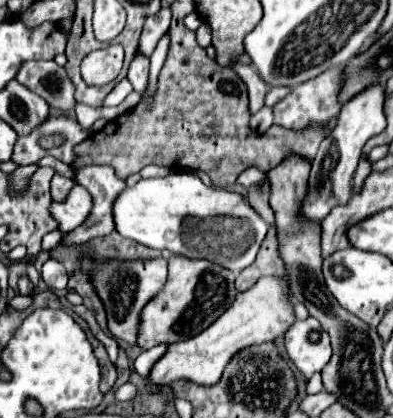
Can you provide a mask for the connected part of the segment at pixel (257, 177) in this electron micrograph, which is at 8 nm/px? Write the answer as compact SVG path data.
M246 167L246 171L238 175L238 183L244 185L246 189L250 189L250 187L254 187L254 185L258 187L258 185L262 185L264 181L266 181L266 171L262 171L262 169L258 169L258 167Z

